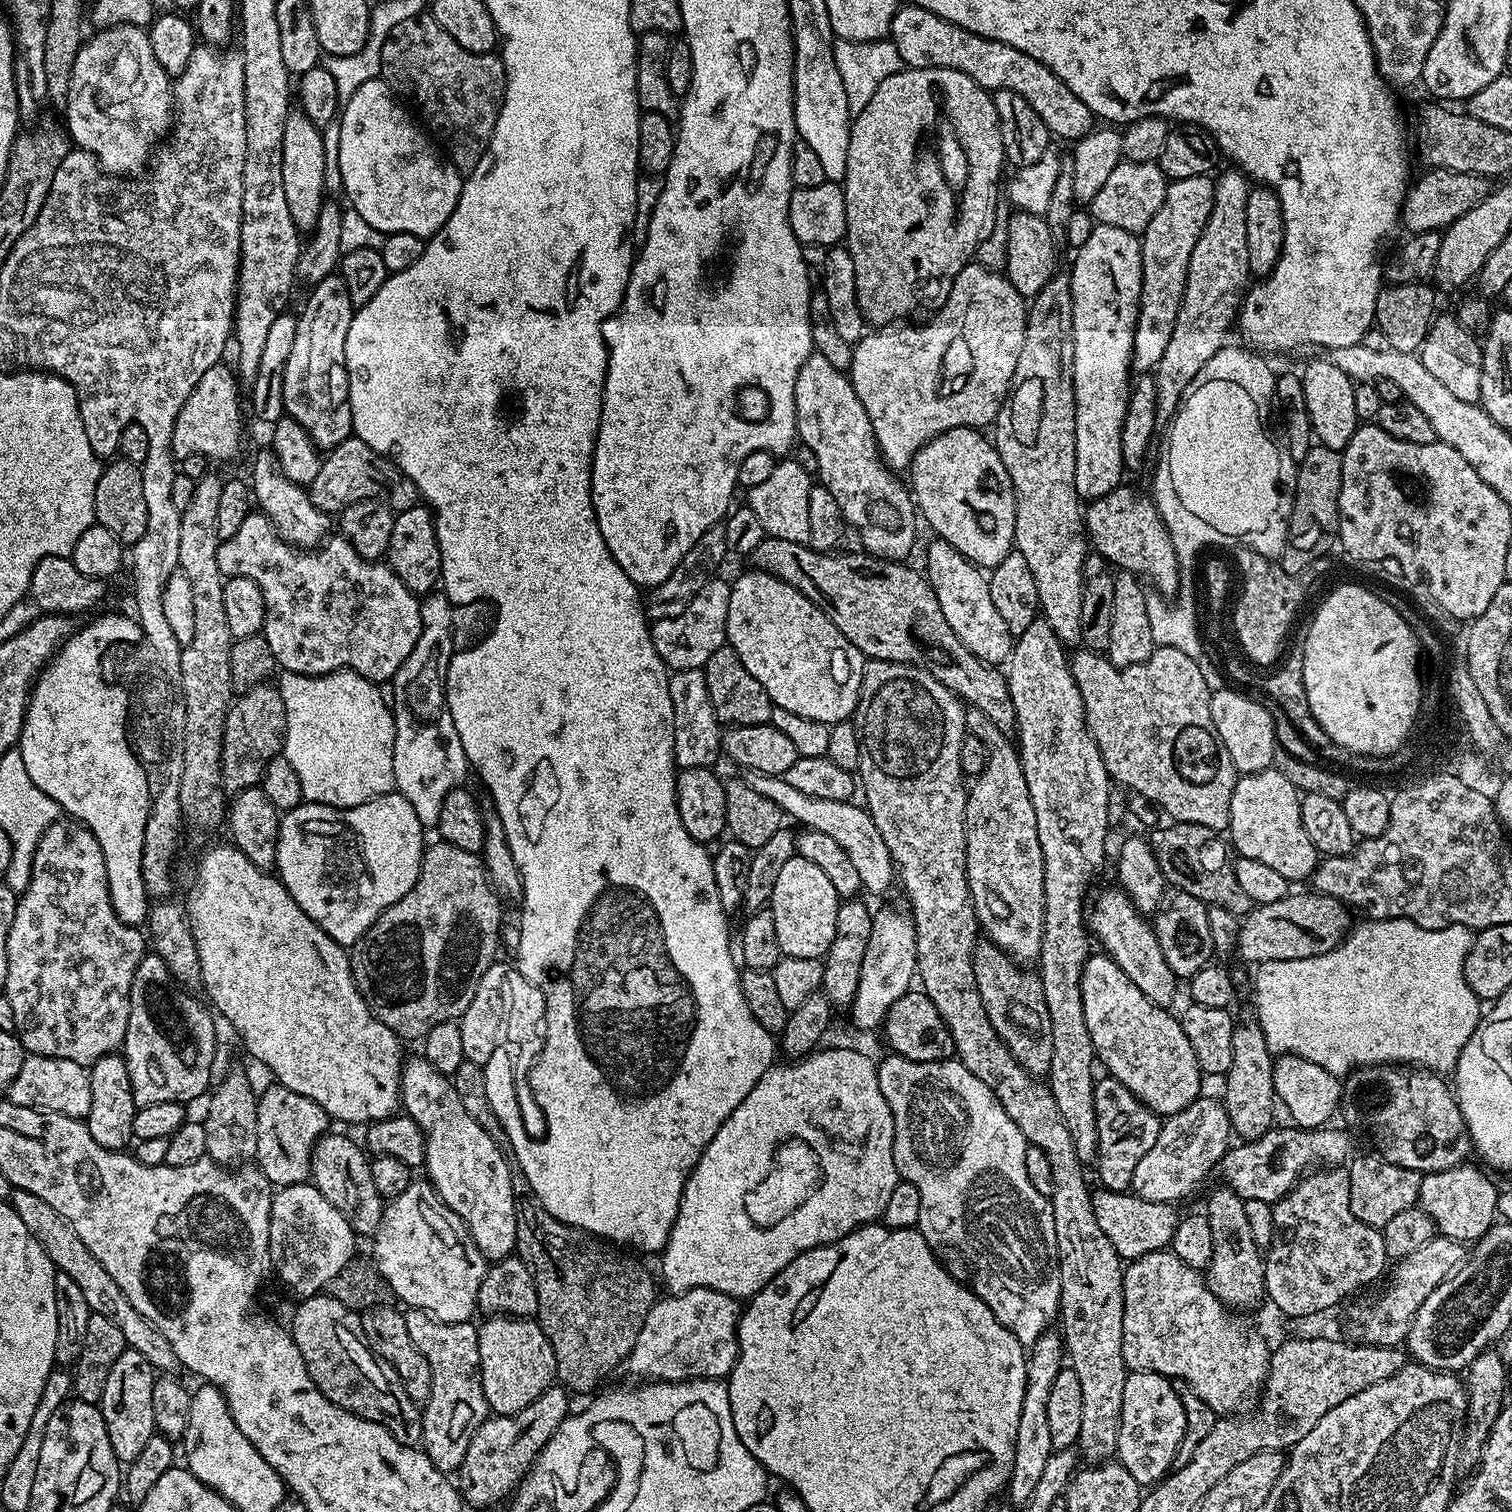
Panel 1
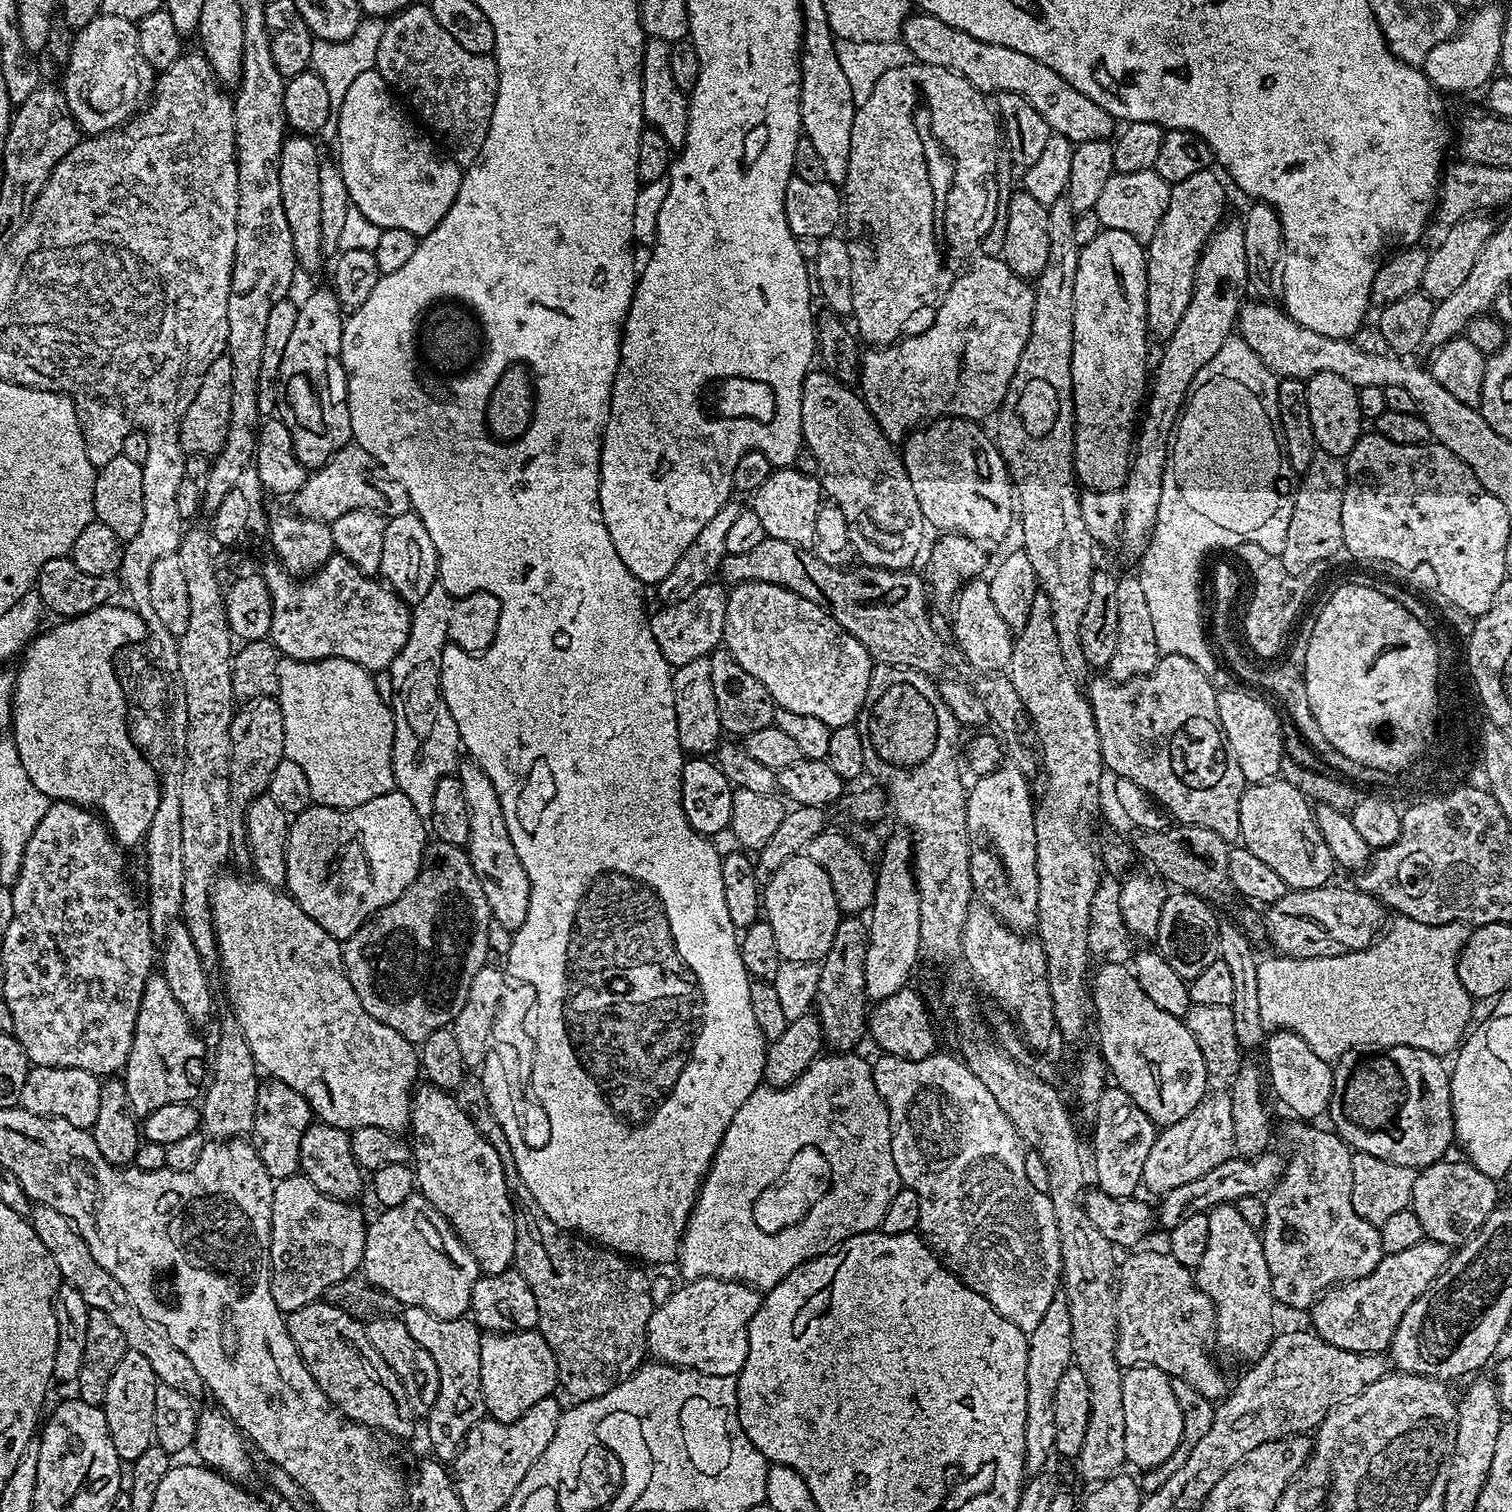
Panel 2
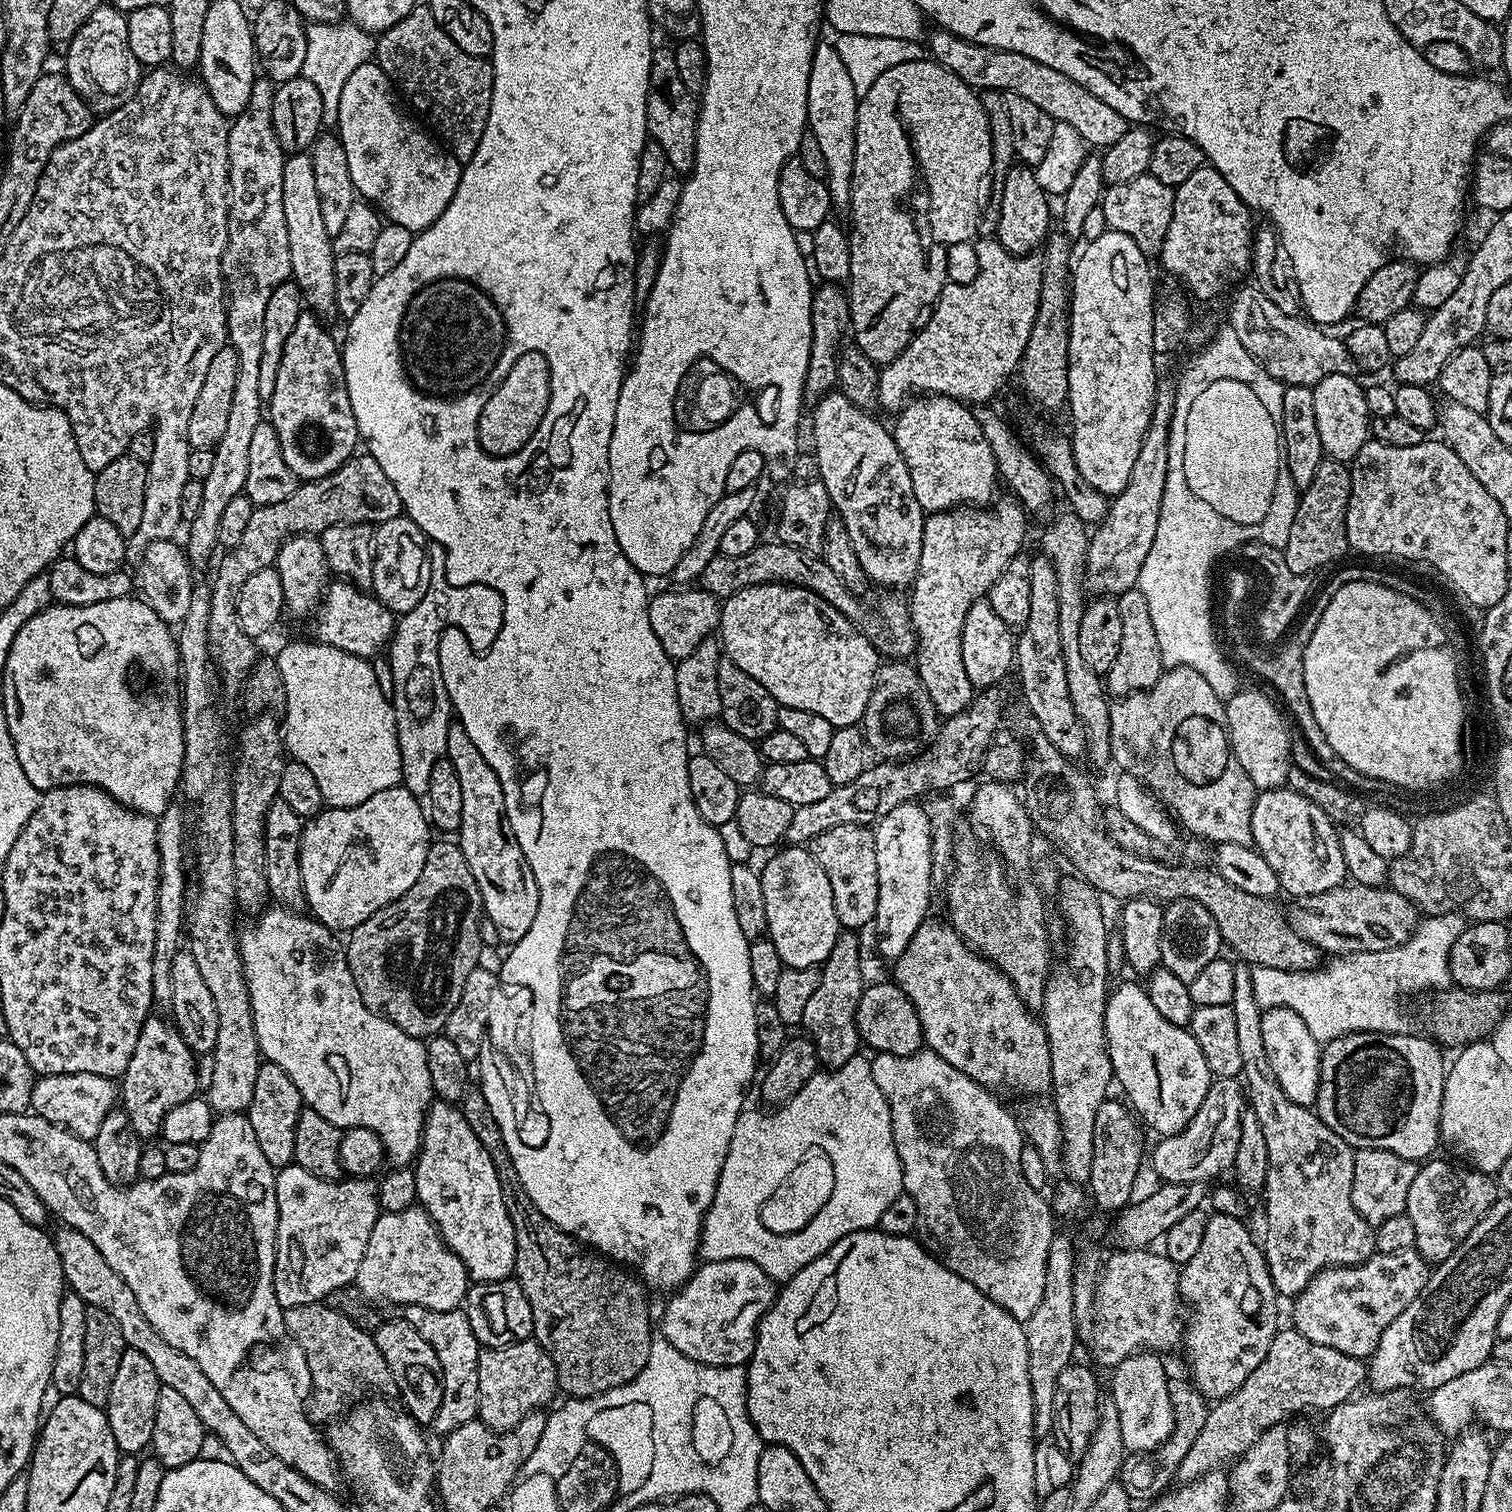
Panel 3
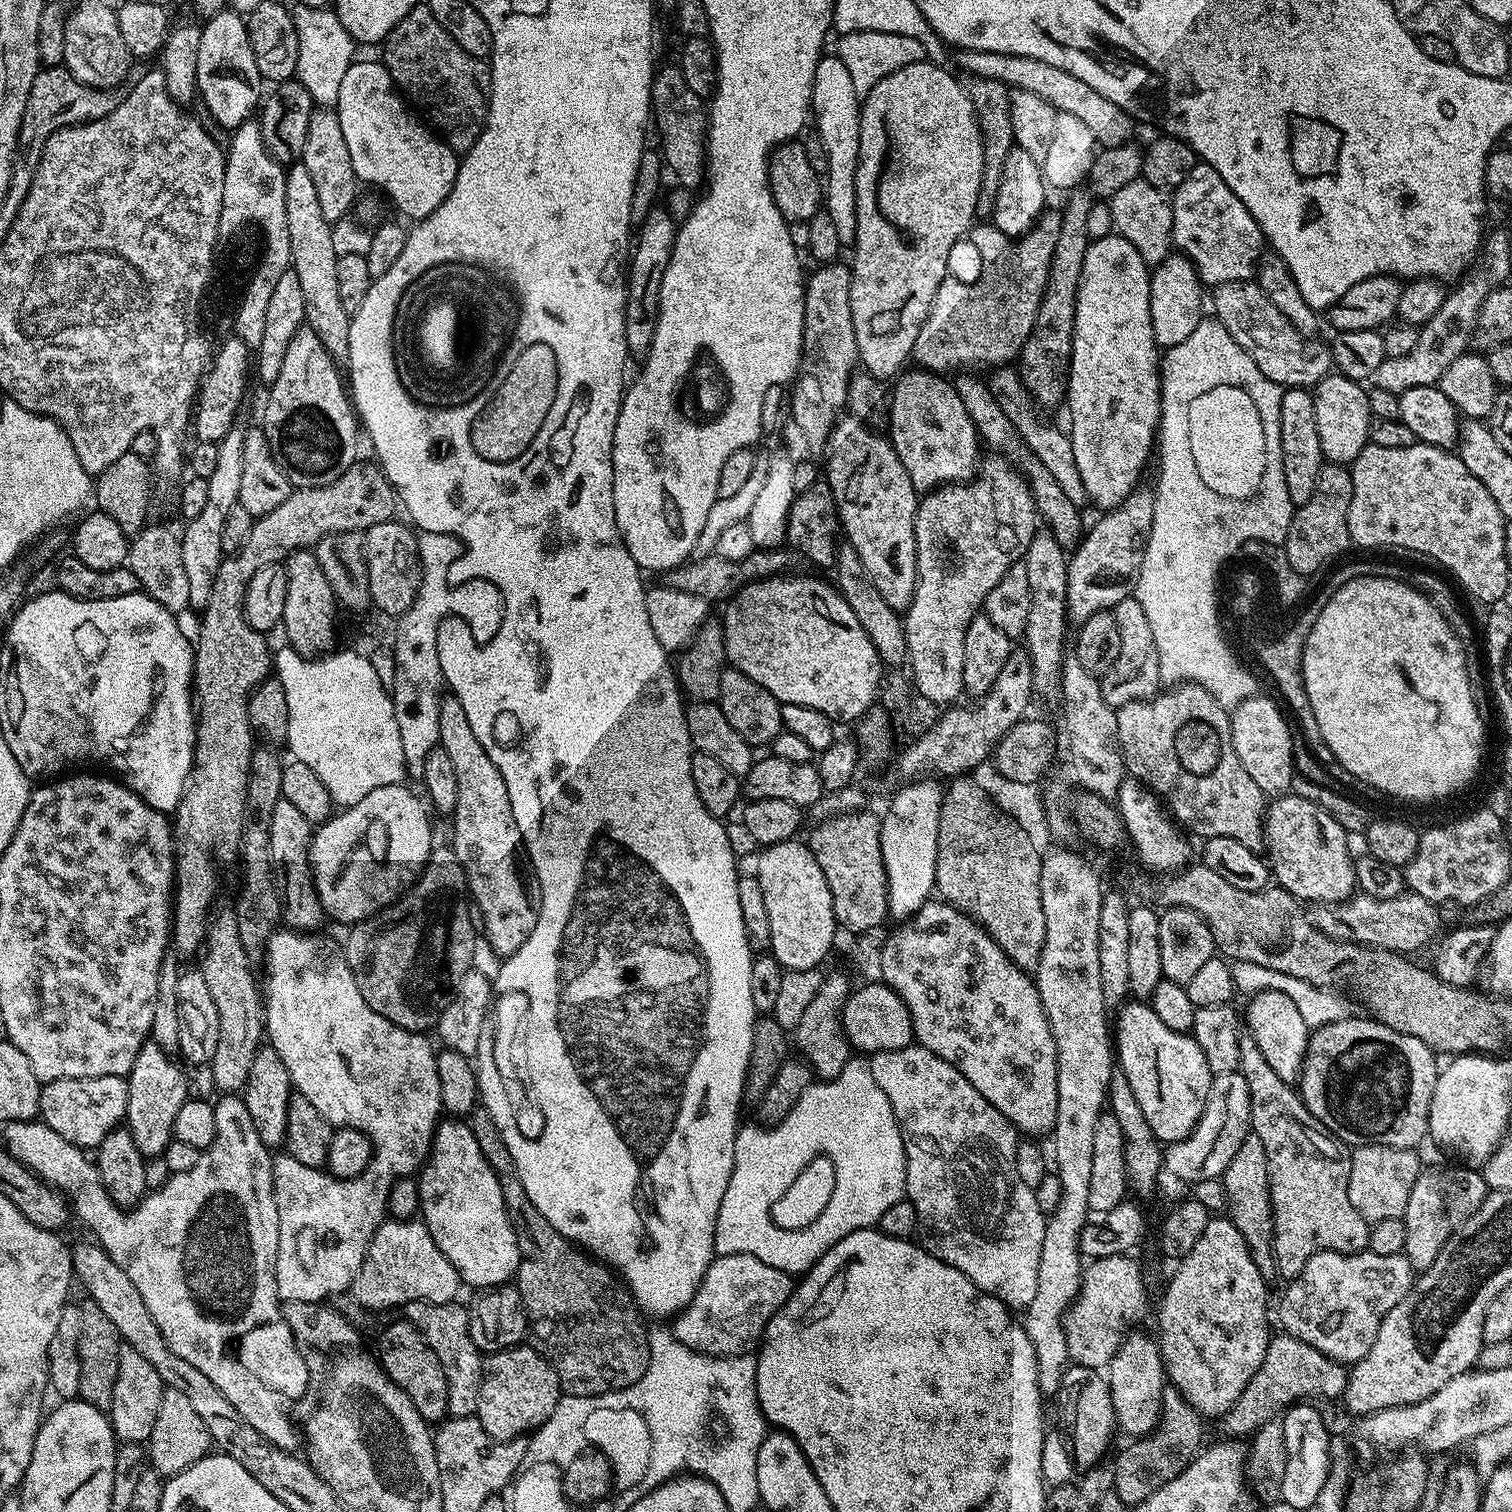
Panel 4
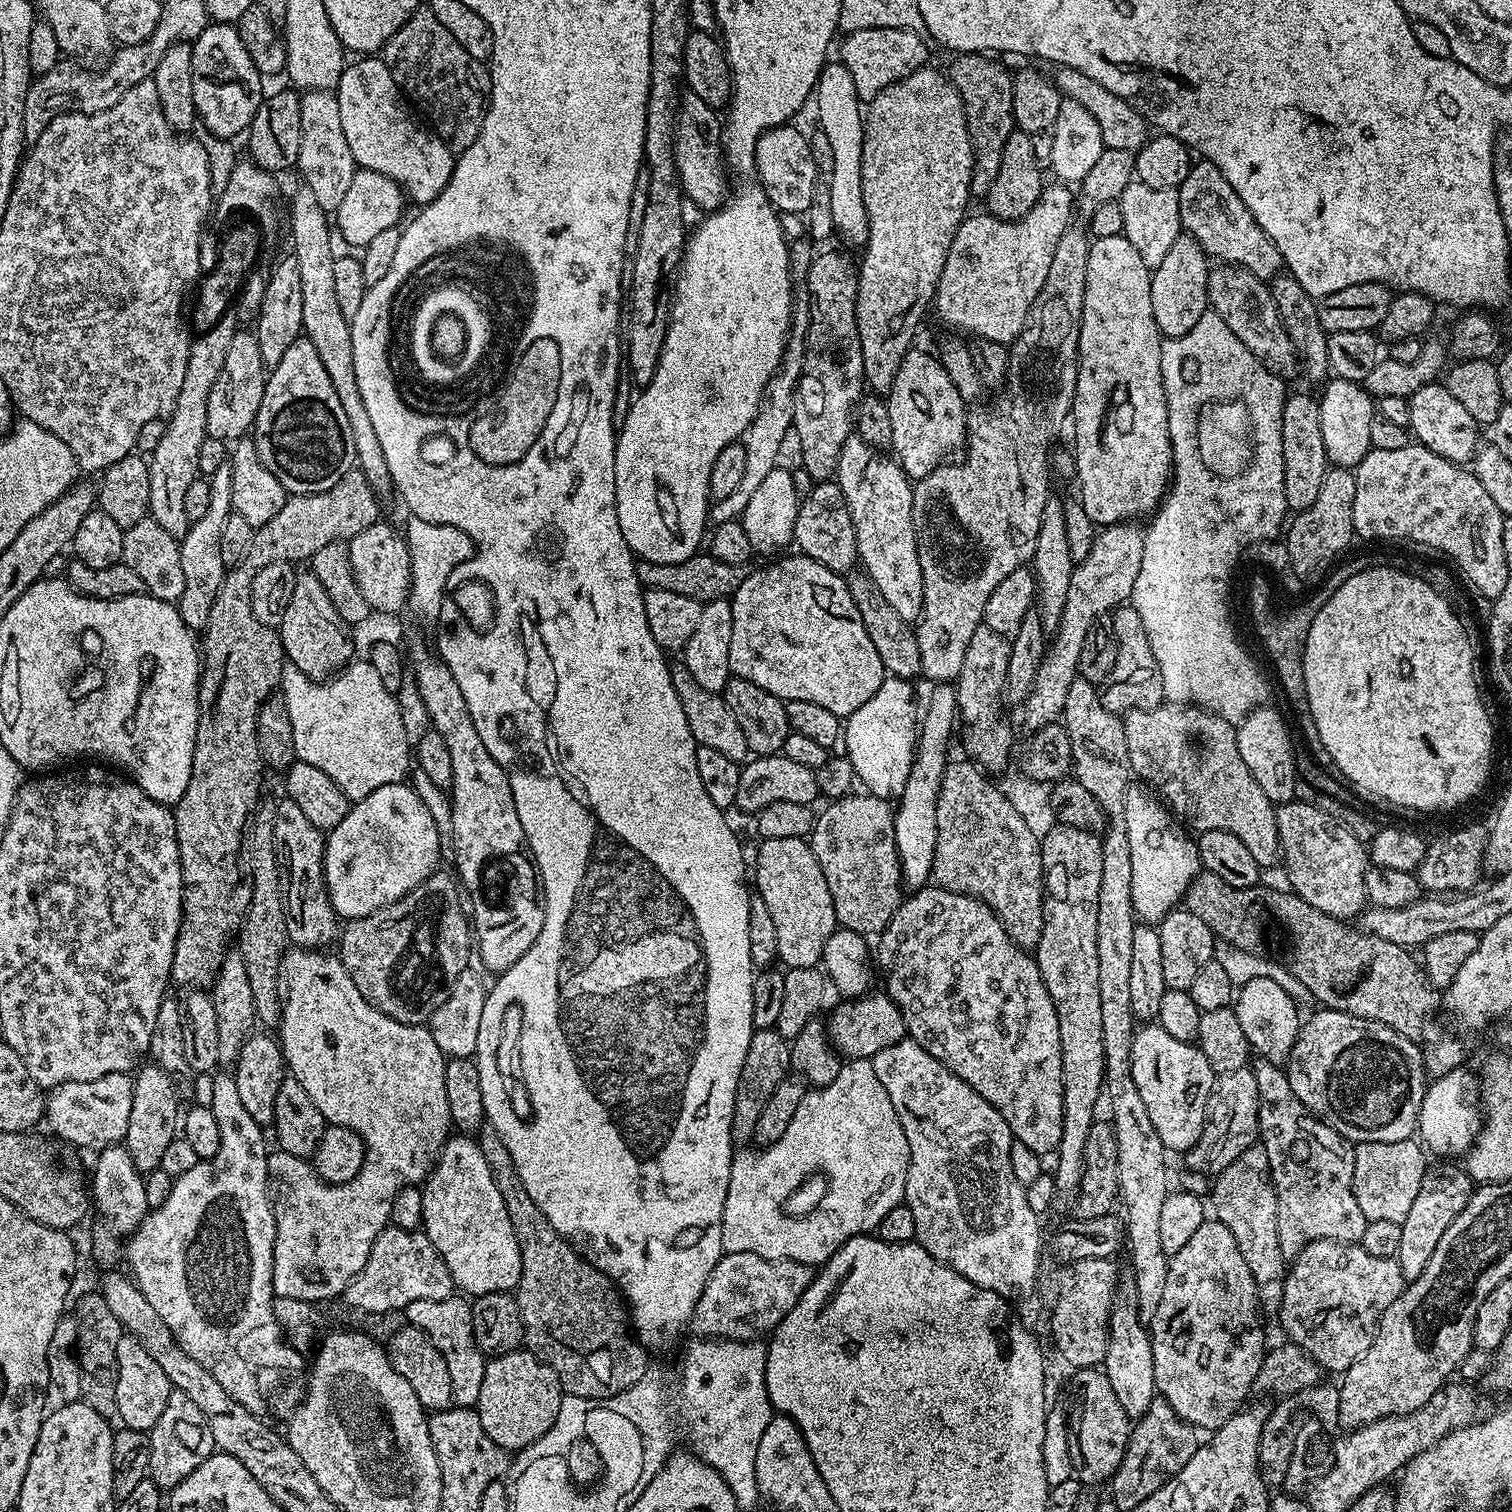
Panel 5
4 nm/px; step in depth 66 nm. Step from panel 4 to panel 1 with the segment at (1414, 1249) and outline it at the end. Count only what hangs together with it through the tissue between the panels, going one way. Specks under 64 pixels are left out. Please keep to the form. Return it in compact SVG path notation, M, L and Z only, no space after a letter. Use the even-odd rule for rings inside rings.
M1465 1162L1458 1165L1457 1168L1442 1170L1441 1172L1429 1172L1420 1177L1419 1208L1426 1210L1426 1214L1430 1214L1430 1218L1434 1222L1439 1235L1461 1242L1475 1242L1479 1240L1480 1237L1490 1231L1493 1224L1497 1223L1498 1220L1496 1214L1498 1198L1500 1197L1498 1188L1492 1185L1490 1177L1483 1176L1478 1169L1471 1168L1470 1164Z

